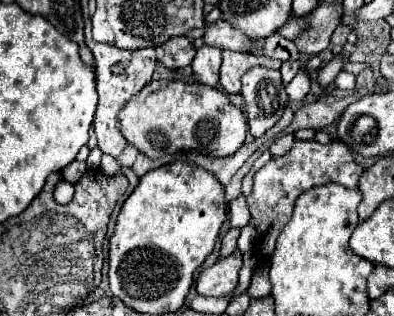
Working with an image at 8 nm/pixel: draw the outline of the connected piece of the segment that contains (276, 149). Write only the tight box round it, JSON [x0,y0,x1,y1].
[270,135,294,157]

